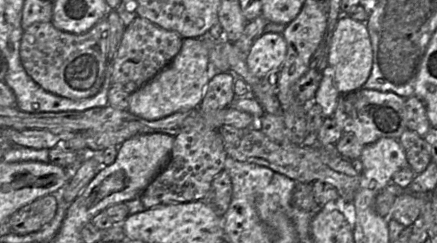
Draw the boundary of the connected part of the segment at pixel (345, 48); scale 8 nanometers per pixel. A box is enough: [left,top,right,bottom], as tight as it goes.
[328,17,373,94]

